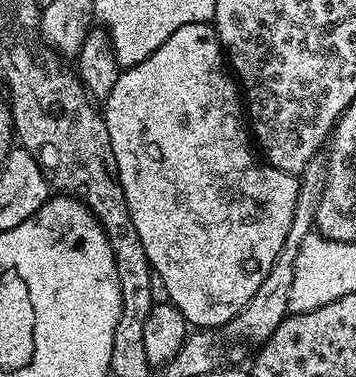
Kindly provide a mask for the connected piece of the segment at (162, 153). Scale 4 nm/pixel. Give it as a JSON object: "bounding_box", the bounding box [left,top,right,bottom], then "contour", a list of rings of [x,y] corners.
{"bounding_box":[102,21,300,331],"contour":[[[207,21],[186,23],[186,27],[178,27],[178,31],[174,31],[174,35],[170,35],[170,39],[166,39],[166,43],[158,47],[158,51],[142,59],[142,63],[129,65],[121,72],[119,79],[114,83],[114,91],[110,91],[110,95],[103,98],[102,112],[106,127],[110,131],[110,147],[118,163],[118,179],[126,195],[126,207],[130,207],[134,227],[138,227],[138,239],[142,239],[142,247],[146,247],[153,274],[158,278],[159,284],[160,281],[164,284],[164,289],[168,292],[167,300],[174,307],[178,307],[178,311],[182,311],[189,326],[199,327],[204,331],[215,330],[215,325],[227,326],[228,322],[234,320],[246,308],[250,299],[254,299],[254,291],[262,287],[262,279],[266,279],[266,275],[272,269],[278,251],[282,251],[286,231],[290,231],[290,219],[294,219],[294,203],[298,203],[300,183],[293,174],[278,171],[273,165],[269,165],[267,160],[258,156],[250,140],[241,90],[226,64],[224,49],[220,46],[215,28]]]}

